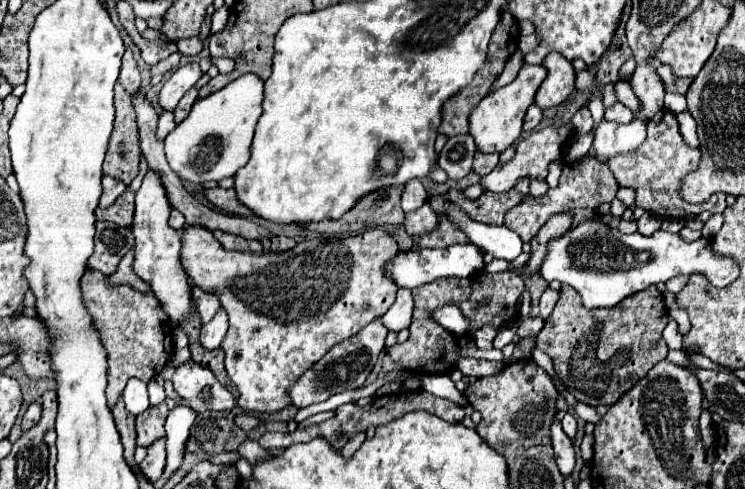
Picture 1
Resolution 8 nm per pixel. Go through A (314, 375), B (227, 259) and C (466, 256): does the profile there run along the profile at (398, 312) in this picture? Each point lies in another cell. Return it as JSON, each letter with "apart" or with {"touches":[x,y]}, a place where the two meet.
{"A":{"touches":[384,324]},"B":{"touches":[391,304]},"C":{"touches":[405,287]}}

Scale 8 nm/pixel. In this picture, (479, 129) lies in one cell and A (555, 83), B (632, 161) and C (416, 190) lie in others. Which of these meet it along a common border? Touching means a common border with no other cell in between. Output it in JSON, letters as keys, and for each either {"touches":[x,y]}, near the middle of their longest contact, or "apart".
{"A":{"touches":[541,82]},"B":"apart","C":"apart"}

